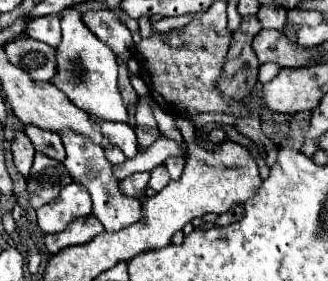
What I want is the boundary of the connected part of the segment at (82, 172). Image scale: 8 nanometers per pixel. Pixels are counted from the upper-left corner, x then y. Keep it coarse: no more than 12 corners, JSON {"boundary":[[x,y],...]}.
{"boundary":[[61,129],[73,181],[91,193],[107,233],[141,221],[141,201],[117,187],[103,147]]}

